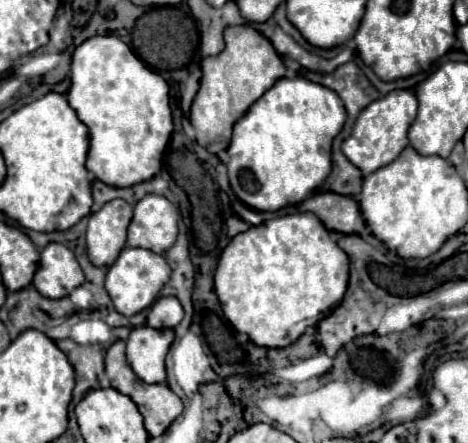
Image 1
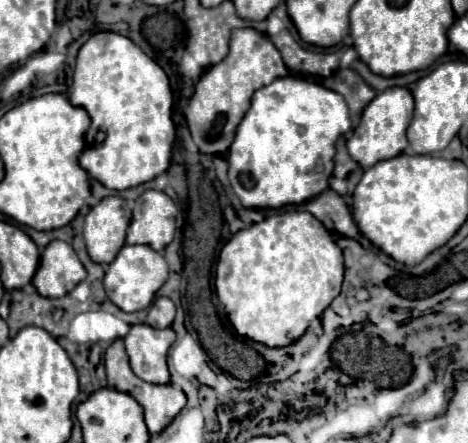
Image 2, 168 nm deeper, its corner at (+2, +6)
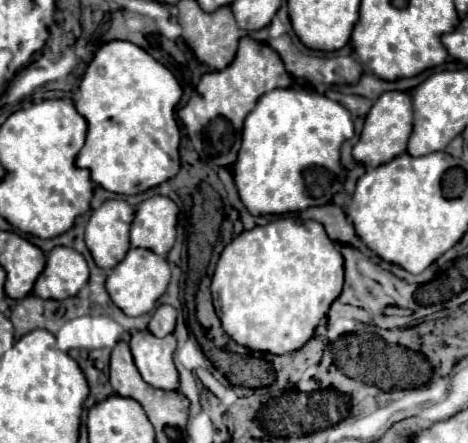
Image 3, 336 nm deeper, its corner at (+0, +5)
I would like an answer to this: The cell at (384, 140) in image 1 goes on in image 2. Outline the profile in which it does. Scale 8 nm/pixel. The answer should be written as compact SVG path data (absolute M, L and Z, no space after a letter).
M395 86L387 88L379 96L375 96L369 106L363 110L361 122L353 132L353 138L347 142L347 150L355 162L359 162L361 168L369 168L381 160L389 160L393 156L399 156L407 148L407 136L405 130L413 116L413 96L407 88Z

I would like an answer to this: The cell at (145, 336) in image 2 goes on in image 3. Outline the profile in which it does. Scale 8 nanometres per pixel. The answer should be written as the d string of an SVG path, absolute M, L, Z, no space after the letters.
M135 331L131 335L129 347L135 365L149 385L165 391L177 389L179 373L173 363L175 345L177 341L173 335L167 335L163 339L153 337L153 333L149 331Z

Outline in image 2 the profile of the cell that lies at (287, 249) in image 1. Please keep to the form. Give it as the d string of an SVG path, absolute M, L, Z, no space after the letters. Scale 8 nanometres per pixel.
M285 212L265 218L245 230L239 230L221 250L215 270L215 292L223 312L239 336L255 340L271 348L283 348L299 340L311 320L341 292L343 282L343 254L333 242L331 234L309 212Z

